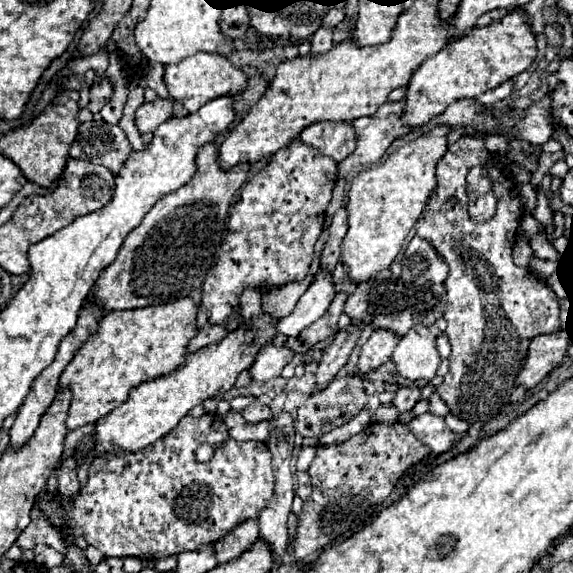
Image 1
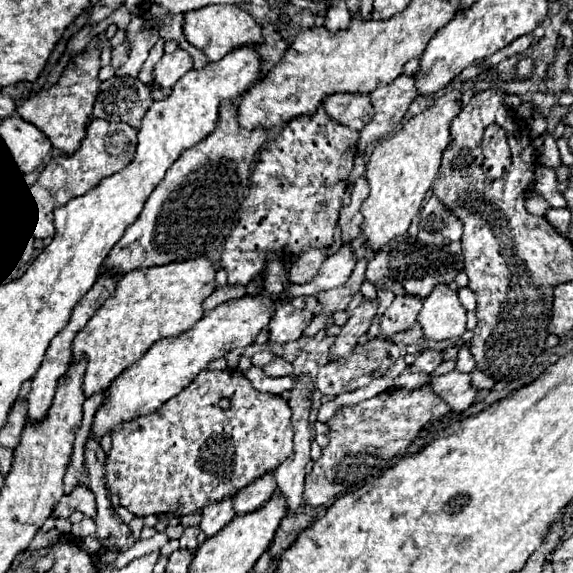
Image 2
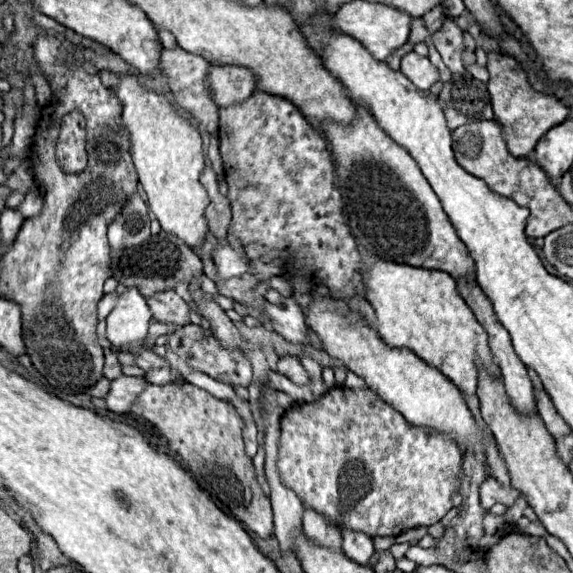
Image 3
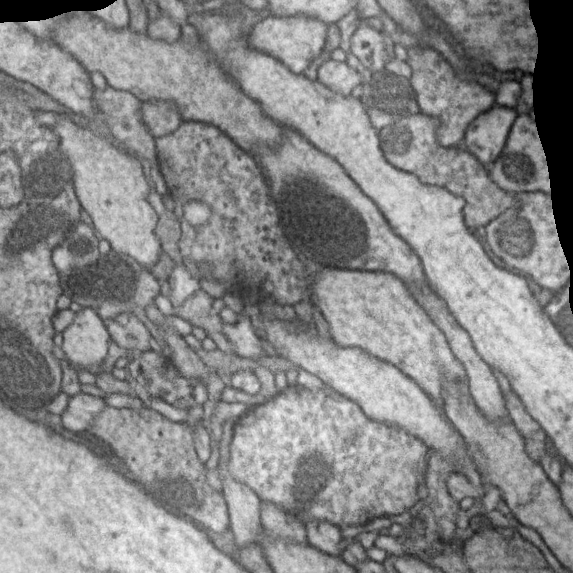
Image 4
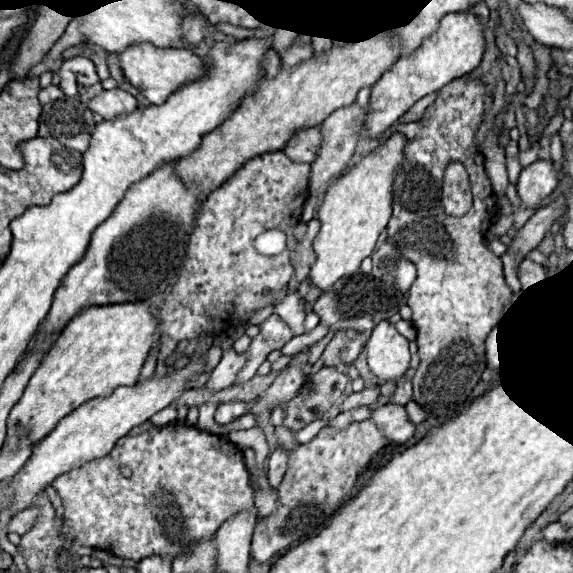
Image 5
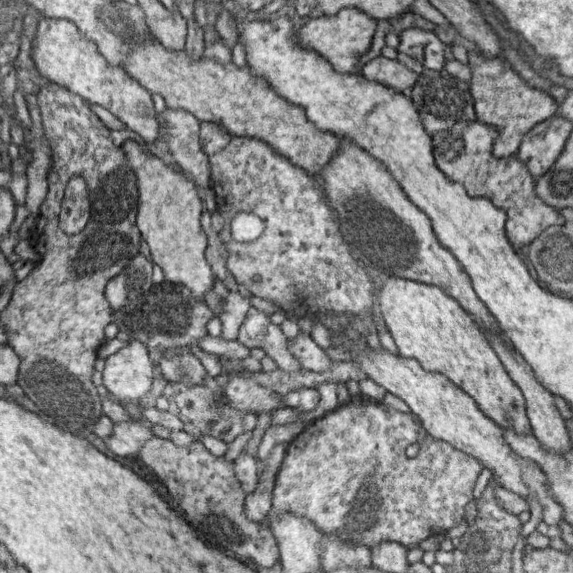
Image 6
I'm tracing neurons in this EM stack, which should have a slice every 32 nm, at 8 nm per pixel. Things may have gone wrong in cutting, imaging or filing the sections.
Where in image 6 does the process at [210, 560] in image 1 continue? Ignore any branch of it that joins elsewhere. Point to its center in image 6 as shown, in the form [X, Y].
[391, 558]

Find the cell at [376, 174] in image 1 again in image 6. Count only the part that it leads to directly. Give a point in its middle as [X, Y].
[169, 212]

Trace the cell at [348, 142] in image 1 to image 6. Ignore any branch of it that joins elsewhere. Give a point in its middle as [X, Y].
[213, 140]

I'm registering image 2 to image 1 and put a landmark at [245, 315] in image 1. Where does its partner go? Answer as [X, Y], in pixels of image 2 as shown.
[268, 274]

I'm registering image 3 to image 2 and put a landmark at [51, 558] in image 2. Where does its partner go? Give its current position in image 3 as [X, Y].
[526, 546]

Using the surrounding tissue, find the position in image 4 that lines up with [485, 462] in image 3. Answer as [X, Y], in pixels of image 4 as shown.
[453, 458]

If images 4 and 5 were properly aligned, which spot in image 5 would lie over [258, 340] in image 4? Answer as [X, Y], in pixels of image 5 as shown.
[215, 370]

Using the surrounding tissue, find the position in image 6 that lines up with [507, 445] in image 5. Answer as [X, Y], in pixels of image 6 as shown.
[10, 459]

